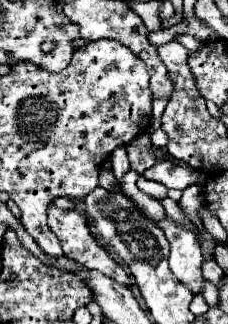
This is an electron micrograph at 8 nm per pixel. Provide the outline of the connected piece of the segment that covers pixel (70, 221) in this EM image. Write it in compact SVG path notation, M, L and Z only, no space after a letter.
M49 202L49 208L47 208L47 216L49 216L49 228L51 232L55 232L55 236L59 238L61 242L61 248L63 248L63 254L67 258L73 258L75 262L79 262L81 266L89 268L89 270L97 270L113 280L117 280L119 284L125 284L129 286L129 274L123 270L121 264L117 264L103 246L97 244L97 240L93 238L91 230L89 230L89 224L85 220L85 214L83 212L77 212L77 210L61 210L57 208L53 202Z

